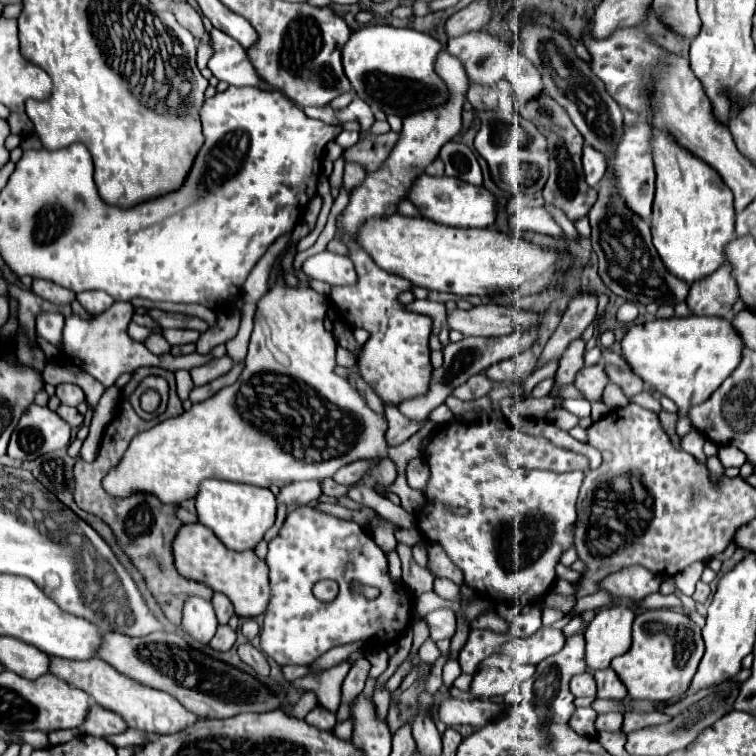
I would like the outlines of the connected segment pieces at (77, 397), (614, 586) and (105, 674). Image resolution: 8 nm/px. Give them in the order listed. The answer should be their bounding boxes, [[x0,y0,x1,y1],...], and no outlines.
[[57,384,85,406],[603,566,661,602],[49,656,197,734]]

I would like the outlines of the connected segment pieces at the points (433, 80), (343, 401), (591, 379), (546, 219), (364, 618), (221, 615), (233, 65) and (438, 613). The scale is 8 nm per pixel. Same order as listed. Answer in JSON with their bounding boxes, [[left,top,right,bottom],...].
[[341,24,447,118],[103,278,387,504],[573,364,609,402],[511,208,563,238],[261,504,413,666],[211,592,233,624],[209,28,281,92],[425,608,455,640]]

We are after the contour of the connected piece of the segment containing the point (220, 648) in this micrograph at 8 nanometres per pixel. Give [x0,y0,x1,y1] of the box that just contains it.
[211,626,235,652]

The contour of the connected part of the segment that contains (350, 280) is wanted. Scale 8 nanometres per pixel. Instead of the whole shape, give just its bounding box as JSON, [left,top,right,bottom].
[303,250,357,286]

